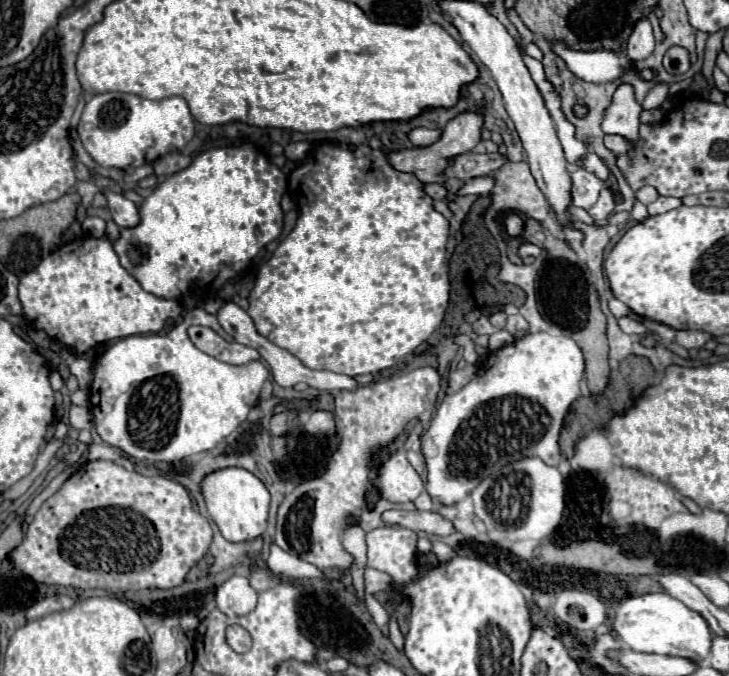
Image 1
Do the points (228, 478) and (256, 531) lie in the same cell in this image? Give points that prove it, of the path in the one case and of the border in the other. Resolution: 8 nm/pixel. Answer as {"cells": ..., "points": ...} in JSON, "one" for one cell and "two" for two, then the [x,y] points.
{"cells":"one","points":[[237,505]]}

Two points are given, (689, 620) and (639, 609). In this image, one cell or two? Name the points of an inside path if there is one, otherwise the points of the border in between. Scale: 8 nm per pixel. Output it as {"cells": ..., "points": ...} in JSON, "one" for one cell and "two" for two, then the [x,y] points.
{"cells":"one","points":[[650,605]]}

